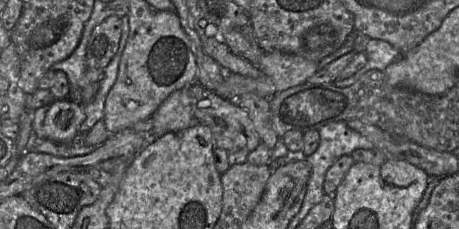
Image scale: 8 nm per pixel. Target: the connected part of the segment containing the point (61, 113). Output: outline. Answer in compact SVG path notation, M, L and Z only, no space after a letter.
M56 99L44 119L44 137L59 143L70 143L79 132L86 114L72 99Z

